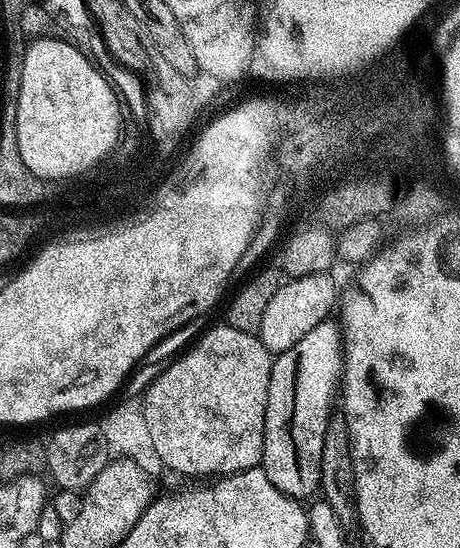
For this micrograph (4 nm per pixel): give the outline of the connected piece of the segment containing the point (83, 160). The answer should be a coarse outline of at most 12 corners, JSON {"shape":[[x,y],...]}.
{"shape":[[64,38],[25,45],[17,141],[31,174],[105,153],[121,100]]}

